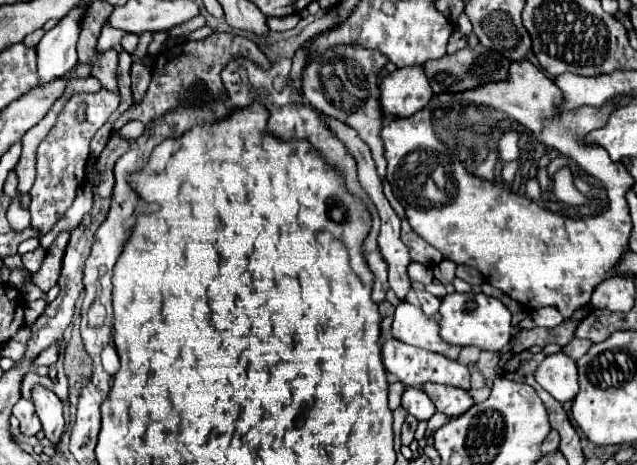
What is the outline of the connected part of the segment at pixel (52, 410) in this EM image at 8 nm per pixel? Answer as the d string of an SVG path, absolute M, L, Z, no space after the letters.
M36 387L32 391L32 401L36 405L36 413L42 421L42 429L46 433L46 439L52 443L54 449L60 447L60 435L64 431L64 415L62 415L62 403L60 399L44 389L44 387Z

